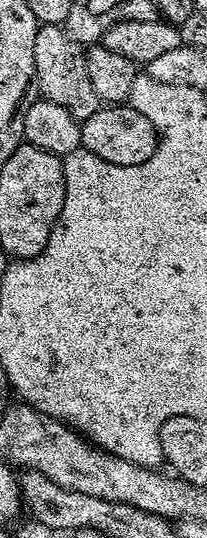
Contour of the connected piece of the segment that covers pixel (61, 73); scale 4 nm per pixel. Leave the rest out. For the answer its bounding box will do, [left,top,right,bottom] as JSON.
[34,24,100,123]

